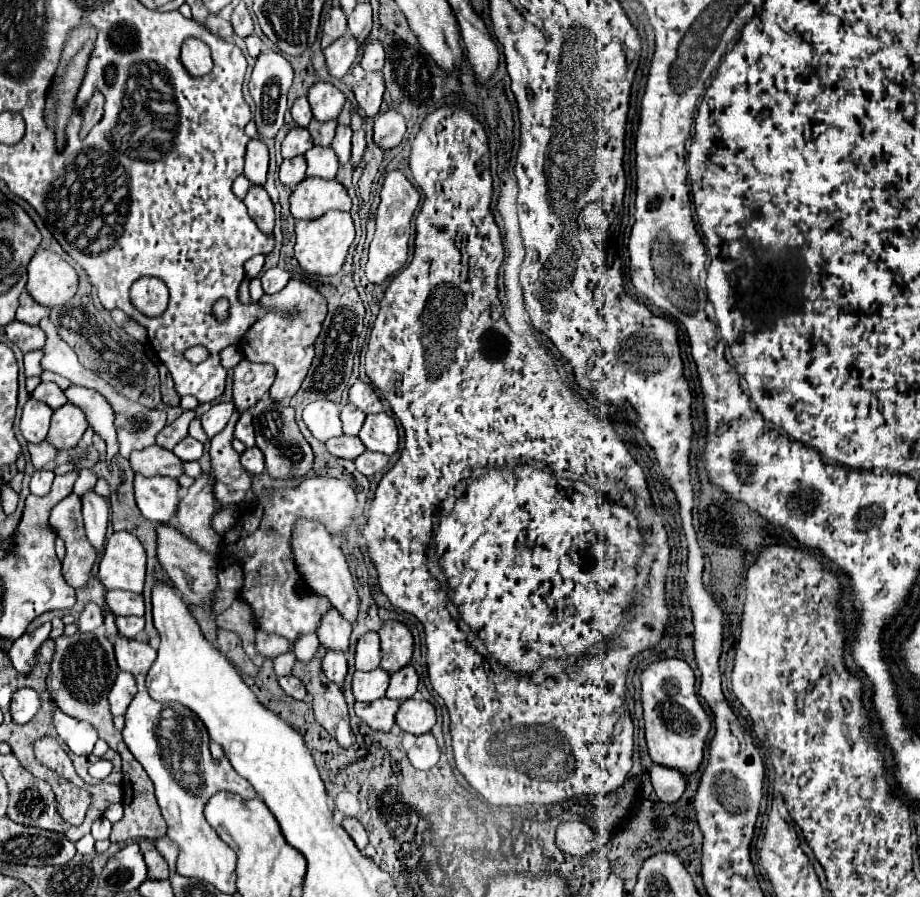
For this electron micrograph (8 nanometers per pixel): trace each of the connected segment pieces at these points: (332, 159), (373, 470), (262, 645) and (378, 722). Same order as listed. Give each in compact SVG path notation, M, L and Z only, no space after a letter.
M311 147L305 153L307 159L307 175L309 177L321 177L321 179L333 179L337 173L337 155L331 147Z
M365 451L355 459L355 467L359 473L363 473L365 477L373 477L377 473L381 473L389 463L389 457L383 453L373 453L373 451Z
M257 631L257 651L265 659L275 659L277 655L289 651L289 643L287 643L287 639L283 639L279 635L269 635L263 631Z
M383 697L373 703L355 703L355 715L363 719L375 731L391 731L395 725L395 715L399 701Z

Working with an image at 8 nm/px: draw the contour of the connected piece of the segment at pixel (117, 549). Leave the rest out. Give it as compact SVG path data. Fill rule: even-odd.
M117 531L107 539L105 555L99 563L99 581L107 589L143 593L145 551L139 539L127 531Z

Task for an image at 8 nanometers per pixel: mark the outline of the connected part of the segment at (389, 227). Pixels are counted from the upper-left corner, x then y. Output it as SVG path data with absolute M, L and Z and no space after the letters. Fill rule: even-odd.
M389 171L381 189L381 203L377 207L377 229L375 237L369 245L369 259L365 265L365 275L371 283L383 283L395 271L399 271L407 261L407 241L409 241L409 225L411 217L419 205L419 193L409 183L409 179L401 171Z

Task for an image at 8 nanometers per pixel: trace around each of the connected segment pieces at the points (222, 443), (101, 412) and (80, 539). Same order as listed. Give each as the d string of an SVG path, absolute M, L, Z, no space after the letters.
M235 409L227 427L211 439L209 457L211 457L211 475L215 477L215 499L219 503L241 503L247 489L251 487L251 477L239 463L239 453L233 451L233 431L239 419Z
M71 385L65 391L67 399L71 403L75 403L77 407L83 409L89 427L99 433L103 437L103 441L107 443L107 455L115 457L119 451L119 441L117 441L117 413L113 411L111 403L95 389L87 389L87 387L77 387Z
M69 495L51 509L49 517L51 527L57 531L57 537L65 541L67 555L63 559L63 575L69 585L83 587L89 579L91 567L95 563L95 551L87 543L81 517L81 497Z

